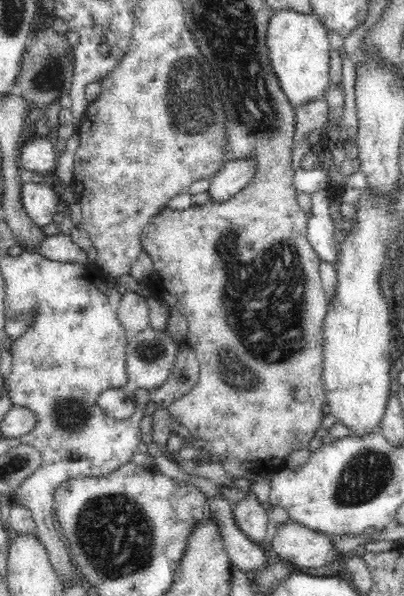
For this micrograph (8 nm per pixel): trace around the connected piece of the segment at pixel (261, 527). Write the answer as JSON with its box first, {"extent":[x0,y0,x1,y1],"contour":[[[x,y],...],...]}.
{"extent":[233,489,267,545],"contour":[[[251,489],[242,500],[233,507],[235,523],[239,529],[253,541],[260,545],[267,534],[267,512]]]}

